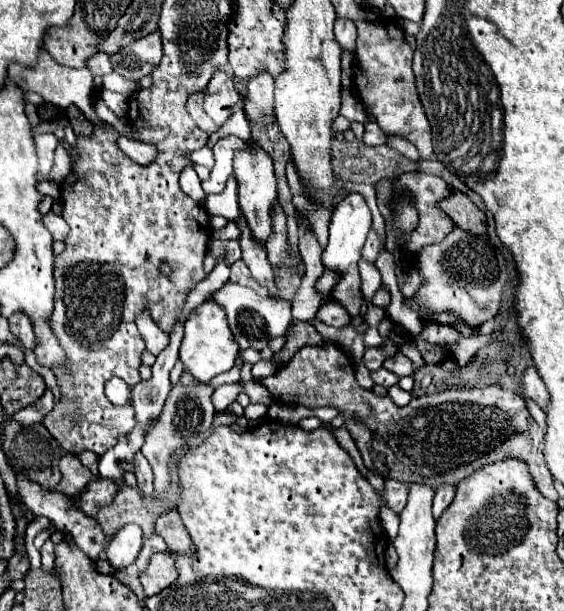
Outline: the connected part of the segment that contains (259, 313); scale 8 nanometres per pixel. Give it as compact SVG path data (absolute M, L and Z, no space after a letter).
M226 282L226 286L222 286L222 290L218 290L218 294L212 294L210 300L218 302L224 310L226 310L226 318L228 318L228 326L234 334L234 340L240 346L238 358L242 358L240 354L248 348L254 348L258 352L262 352L268 342L276 336L282 336L290 324L290 302L280 300L280 298L262 298L258 296L254 290L238 286L234 282Z

